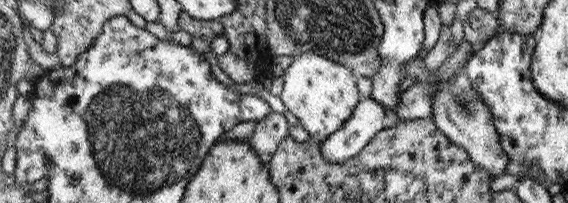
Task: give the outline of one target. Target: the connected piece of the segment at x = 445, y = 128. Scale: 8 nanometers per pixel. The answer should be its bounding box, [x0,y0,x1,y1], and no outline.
[432,72,510,178]

